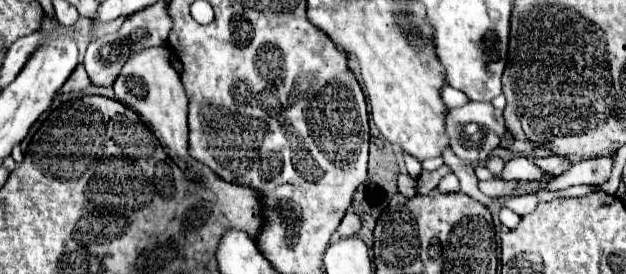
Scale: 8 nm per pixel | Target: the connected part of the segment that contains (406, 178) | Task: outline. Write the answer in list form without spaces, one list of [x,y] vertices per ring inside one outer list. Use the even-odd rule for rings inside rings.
[[[401,173],[397,179],[398,190],[405,197],[412,198],[416,194],[417,181],[409,174]]]

